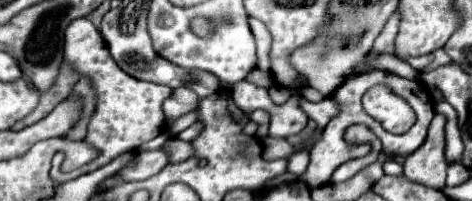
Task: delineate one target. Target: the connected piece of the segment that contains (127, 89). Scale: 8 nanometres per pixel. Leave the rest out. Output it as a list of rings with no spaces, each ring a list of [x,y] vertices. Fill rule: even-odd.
[[[86,17],[76,19],[66,27],[64,61],[74,69],[74,73],[78,73],[82,77],[88,77],[90,85],[94,89],[96,109],[94,109],[94,113],[90,117],[84,141],[88,145],[96,147],[98,157],[92,159],[90,163],[86,163],[80,169],[74,169],[70,173],[60,173],[60,163],[64,159],[64,153],[54,155],[50,177],[56,183],[66,183],[66,181],[70,181],[74,177],[80,177],[84,173],[100,169],[100,167],[108,165],[112,159],[116,159],[118,155],[122,155],[126,151],[132,151],[136,145],[160,135],[162,125],[164,125],[162,103],[164,103],[164,99],[168,99],[172,95],[172,89],[166,87],[166,85],[146,83],[146,81],[140,81],[140,79],[134,79],[130,75],[126,75],[114,63],[114,59],[110,59],[110,51],[106,51],[106,43],[102,41],[100,31]]]

